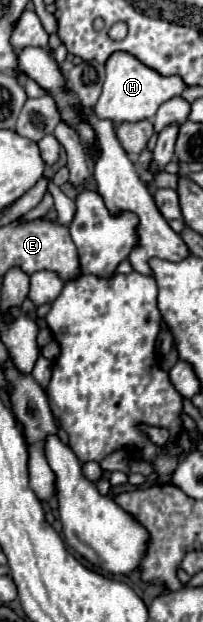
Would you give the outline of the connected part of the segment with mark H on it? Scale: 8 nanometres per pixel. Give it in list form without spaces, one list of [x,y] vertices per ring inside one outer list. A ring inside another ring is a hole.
[[[116,51],[110,55],[106,61],[106,79],[104,79],[104,89],[94,105],[94,111],[100,119],[112,119],[116,125],[124,121],[142,121],[142,119],[152,119],[156,109],[166,103],[172,97],[178,97],[184,91],[184,81],[178,75],[164,77],[158,71],[146,67],[142,61],[138,61],[134,55],[126,51]]]

